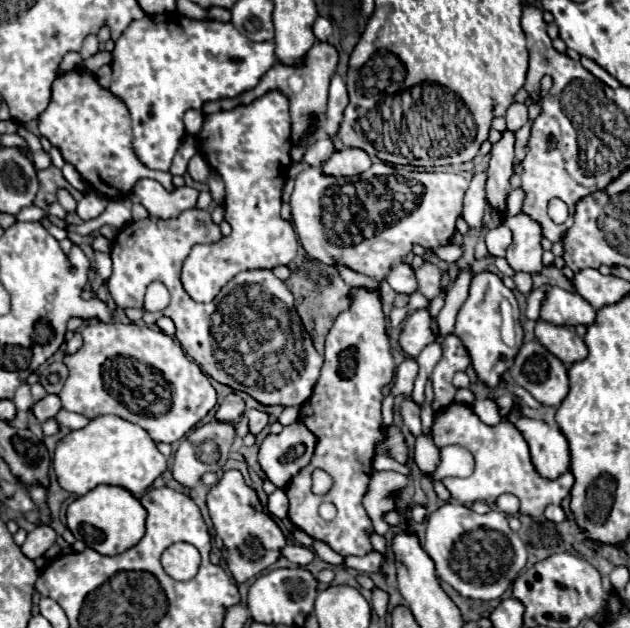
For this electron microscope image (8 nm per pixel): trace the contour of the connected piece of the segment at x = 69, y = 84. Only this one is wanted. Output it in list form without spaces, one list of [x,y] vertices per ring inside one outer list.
[[[71,70],[67,74],[63,74],[61,78],[57,78],[53,82],[53,96],[51,96],[51,102],[47,106],[47,110],[39,116],[39,132],[53,144],[61,150],[63,158],[67,162],[71,162],[77,172],[97,190],[97,180],[101,180],[107,186],[113,187],[116,190],[122,191],[116,193],[117,196],[113,196],[113,193],[104,193],[106,197],[119,197],[128,195],[131,192],[136,181],[141,178],[153,178],[157,180],[165,190],[173,192],[175,186],[173,186],[173,176],[169,172],[159,172],[159,170],[151,170],[147,168],[145,164],[139,162],[139,158],[135,156],[135,152],[132,147],[132,127],[131,120],[129,120],[129,112],[125,108],[125,104],[121,100],[117,100],[115,96],[111,96],[109,90],[103,90],[95,76],[89,74],[89,72],[83,72],[83,70]]]

